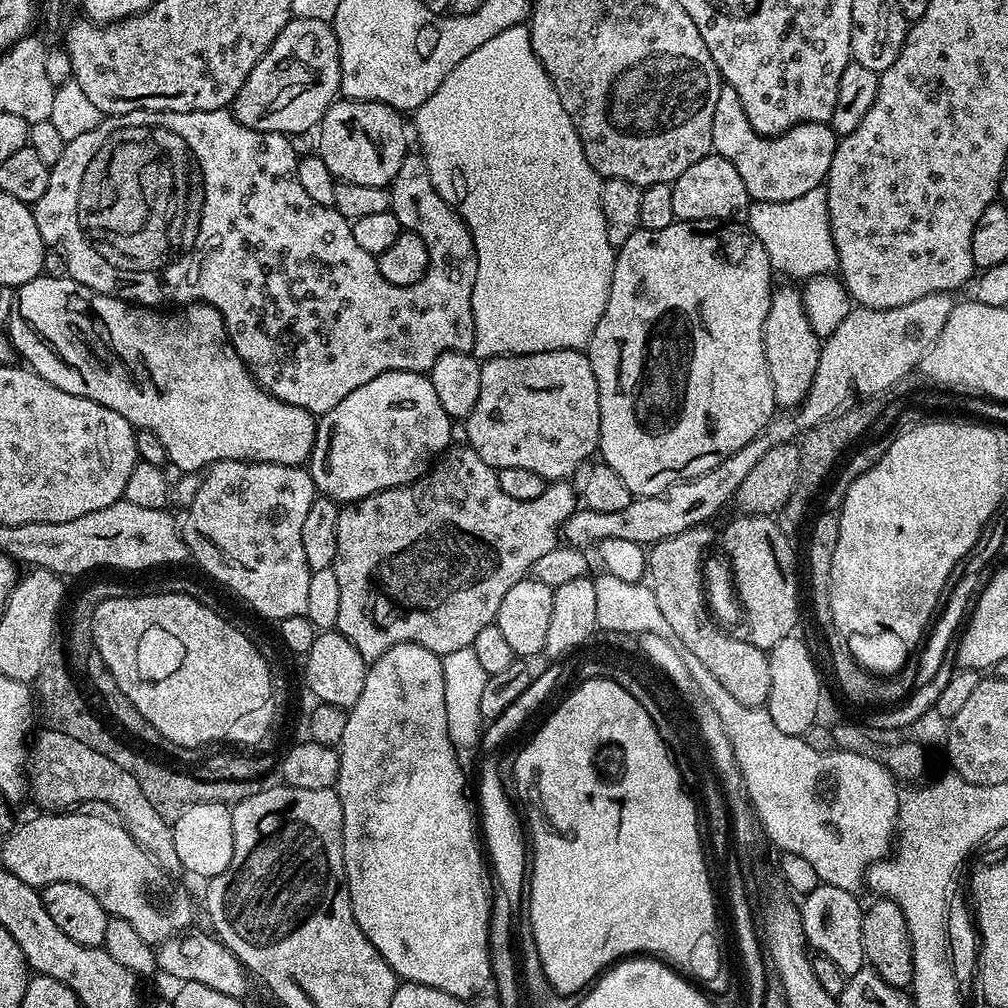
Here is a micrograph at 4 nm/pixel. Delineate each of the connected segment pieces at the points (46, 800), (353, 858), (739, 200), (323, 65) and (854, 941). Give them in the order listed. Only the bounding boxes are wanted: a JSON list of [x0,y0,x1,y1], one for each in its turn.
[[26,727,180,870],[336,644,494,1001],[671,154,750,222],[234,18,340,138],[798,884,866,978]]

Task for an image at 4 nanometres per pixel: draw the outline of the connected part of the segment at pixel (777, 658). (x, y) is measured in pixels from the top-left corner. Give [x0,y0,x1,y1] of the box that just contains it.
[766,635,820,736]

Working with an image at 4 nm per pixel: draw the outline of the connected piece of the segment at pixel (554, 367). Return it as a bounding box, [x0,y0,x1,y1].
[466,349,600,482]

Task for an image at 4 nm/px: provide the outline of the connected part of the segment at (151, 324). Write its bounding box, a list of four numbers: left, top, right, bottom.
[10,274,317,473]

